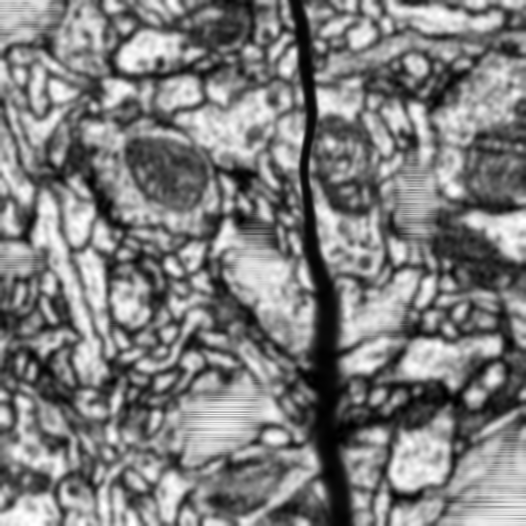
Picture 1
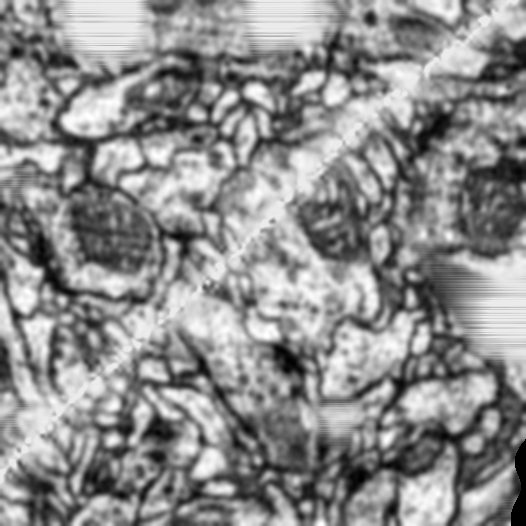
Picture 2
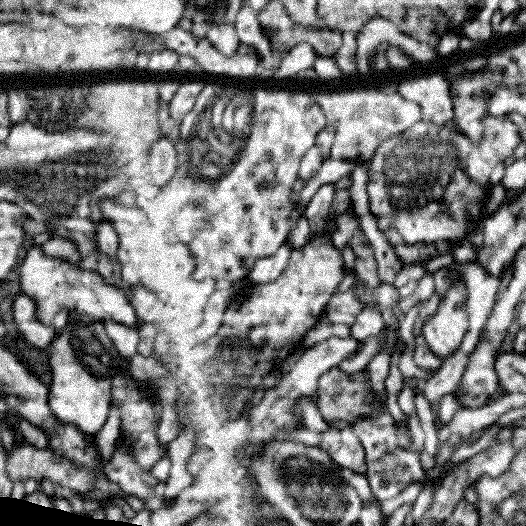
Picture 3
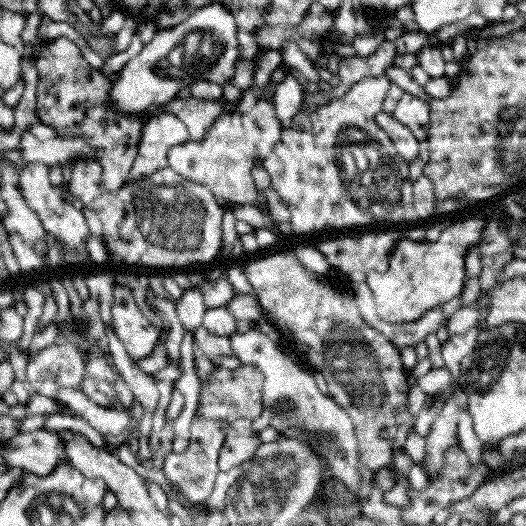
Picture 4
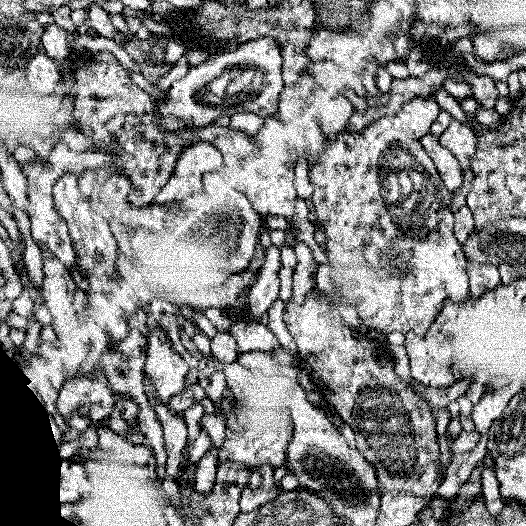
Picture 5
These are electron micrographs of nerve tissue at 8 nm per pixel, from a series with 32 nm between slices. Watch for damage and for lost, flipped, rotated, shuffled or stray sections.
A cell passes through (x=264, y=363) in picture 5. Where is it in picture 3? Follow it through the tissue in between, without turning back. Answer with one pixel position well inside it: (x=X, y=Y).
(x=368, y=322)

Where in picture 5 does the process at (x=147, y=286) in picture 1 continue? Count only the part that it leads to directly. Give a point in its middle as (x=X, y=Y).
(x=163, y=364)

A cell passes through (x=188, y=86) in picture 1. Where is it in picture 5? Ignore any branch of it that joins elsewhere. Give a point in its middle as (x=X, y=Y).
(x=201, y=158)

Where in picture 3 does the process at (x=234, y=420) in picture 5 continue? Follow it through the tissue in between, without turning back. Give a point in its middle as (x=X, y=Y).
(x=341, y=398)

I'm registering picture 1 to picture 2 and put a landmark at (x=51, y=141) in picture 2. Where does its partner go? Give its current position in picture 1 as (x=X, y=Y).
(x=112, y=77)

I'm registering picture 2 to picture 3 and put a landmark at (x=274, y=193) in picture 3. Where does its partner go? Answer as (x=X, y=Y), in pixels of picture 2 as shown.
(x=267, y=259)

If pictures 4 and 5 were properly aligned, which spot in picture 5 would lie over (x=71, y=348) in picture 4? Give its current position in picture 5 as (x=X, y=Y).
(x=104, y=384)

